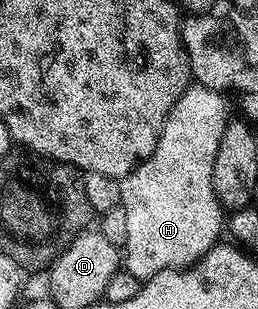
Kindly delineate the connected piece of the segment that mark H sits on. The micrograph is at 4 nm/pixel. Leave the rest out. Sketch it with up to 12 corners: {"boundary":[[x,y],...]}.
{"boundary":[[188,86],[119,183],[134,278],[220,241],[213,160],[229,121]]}

